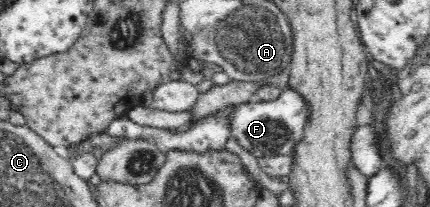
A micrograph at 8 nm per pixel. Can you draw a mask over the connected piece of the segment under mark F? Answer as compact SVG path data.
M289 89L281 93L276 101L249 102L236 106L232 113L228 113L226 122L232 138L258 159L275 155L291 155L294 145L302 140L302 131L308 121L308 109L302 95L296 90Z

